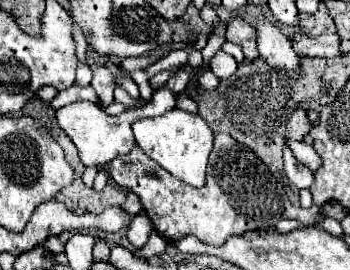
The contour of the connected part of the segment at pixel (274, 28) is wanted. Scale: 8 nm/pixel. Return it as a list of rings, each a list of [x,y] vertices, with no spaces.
[[[260,17],[254,23],[254,29],[256,29],[256,43],[258,43],[260,57],[266,59],[270,67],[296,69],[296,65],[300,65],[300,59],[294,53],[292,43],[284,37],[284,33],[280,31],[278,25]]]

